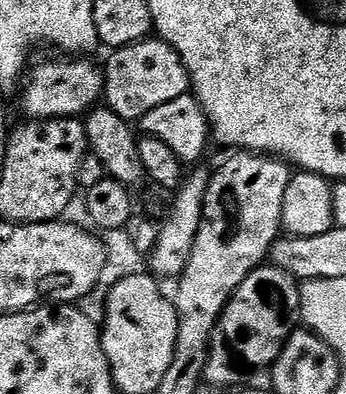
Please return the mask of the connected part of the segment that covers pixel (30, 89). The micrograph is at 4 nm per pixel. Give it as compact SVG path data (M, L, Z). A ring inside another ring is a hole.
M84 57L60 58L64 59L48 59L27 72L22 92L24 91L24 111L28 114L25 116L29 120L80 117L101 102L104 94L104 76L101 68L87 63L89 60Z

